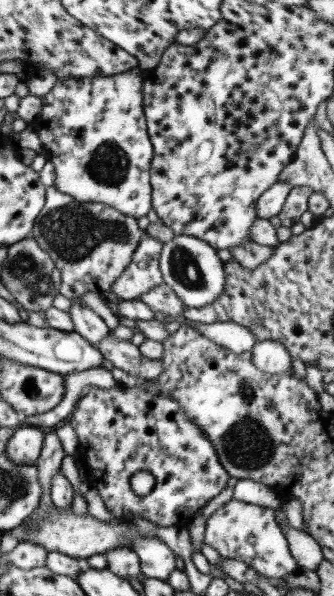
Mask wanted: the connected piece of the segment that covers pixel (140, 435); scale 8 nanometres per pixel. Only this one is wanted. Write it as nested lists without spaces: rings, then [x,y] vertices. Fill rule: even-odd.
[[[144,379],[132,388],[119,385],[92,388],[77,400],[68,424],[78,437],[77,453],[87,469],[85,481],[99,492],[106,508],[118,520],[143,518],[160,526],[188,527],[194,514],[218,496],[231,478],[222,467],[211,440],[189,421],[179,402],[169,397],[169,392],[161,392],[161,386],[153,379]],[[138,470],[146,470],[156,477],[156,486],[146,496],[138,496],[130,486],[131,476]]]

